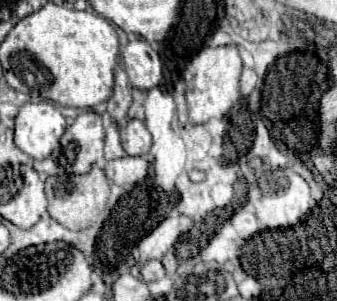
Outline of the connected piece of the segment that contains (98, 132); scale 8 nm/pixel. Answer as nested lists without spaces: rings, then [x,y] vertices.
[[[81,113],[75,123],[65,131],[63,145],[73,143],[77,147],[75,161],[69,167],[69,173],[87,173],[93,163],[103,157],[103,123],[97,113]]]

